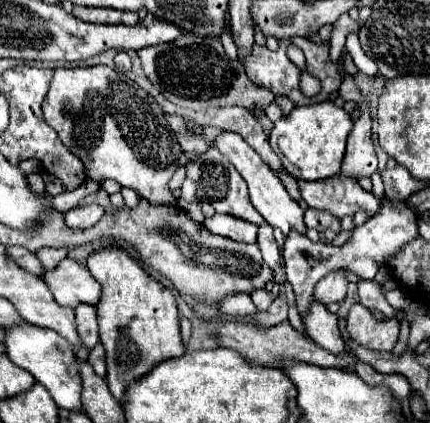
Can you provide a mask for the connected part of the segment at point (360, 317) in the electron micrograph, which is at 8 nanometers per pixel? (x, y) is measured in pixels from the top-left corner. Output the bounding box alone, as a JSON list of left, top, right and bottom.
[347,303,399,351]

